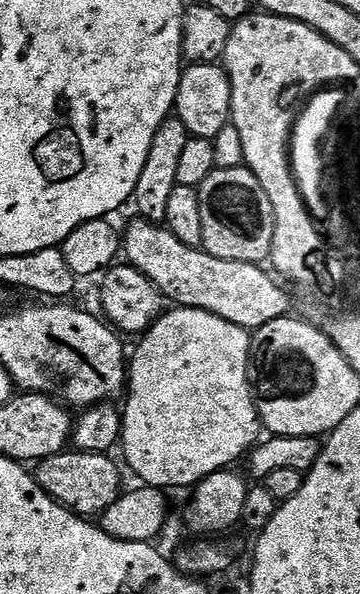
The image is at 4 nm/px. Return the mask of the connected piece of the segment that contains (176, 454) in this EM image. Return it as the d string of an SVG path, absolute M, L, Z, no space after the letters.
M170 310L161 313L139 339L140 347L130 358L126 397L122 402L124 458L143 485L159 486L165 492L171 491L171 486L195 487L204 478L227 471L233 465L231 462L238 461L244 453L245 457L257 445L262 434L252 389L252 338L249 331L208 311Z

